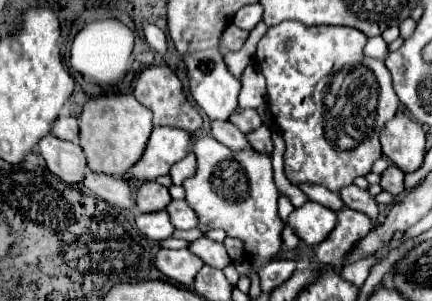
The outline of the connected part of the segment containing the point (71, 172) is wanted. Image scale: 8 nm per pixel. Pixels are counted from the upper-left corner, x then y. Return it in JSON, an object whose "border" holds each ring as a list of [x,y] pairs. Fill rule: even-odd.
{"border":[[[46,135],[38,141],[38,153],[44,157],[50,173],[66,183],[80,183],[86,173],[86,157],[80,145]]]}

